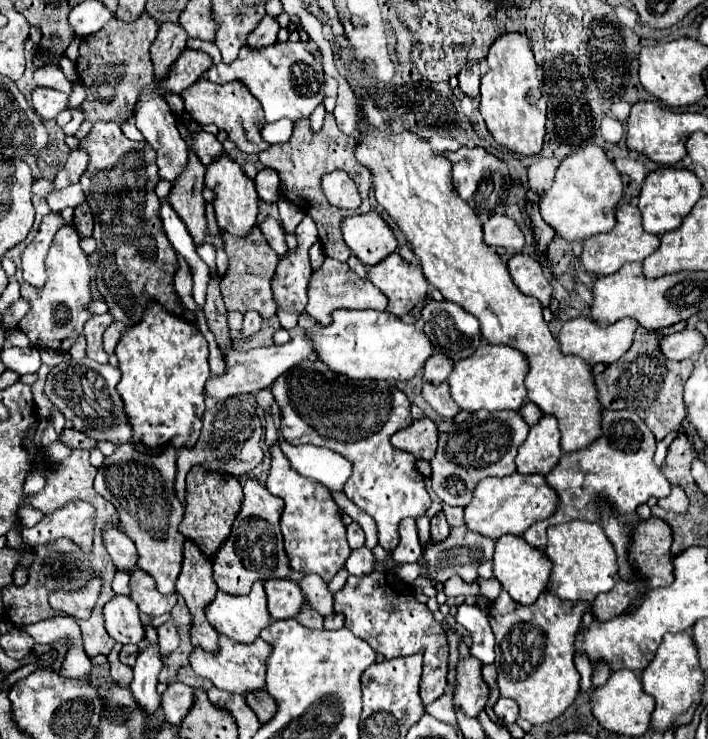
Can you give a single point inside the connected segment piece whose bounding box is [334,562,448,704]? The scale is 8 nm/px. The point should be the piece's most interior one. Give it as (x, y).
(380, 609)

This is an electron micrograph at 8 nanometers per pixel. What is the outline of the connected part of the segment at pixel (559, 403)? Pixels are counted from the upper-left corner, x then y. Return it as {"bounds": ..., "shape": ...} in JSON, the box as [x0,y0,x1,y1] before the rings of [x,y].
{"bounds":[356,110,602,450],"shape":[[[360,110],[360,142],[356,158],[374,176],[378,204],[394,218],[406,234],[408,244],[420,258],[426,280],[442,292],[448,302],[462,306],[478,318],[482,336],[490,344],[506,344],[526,354],[530,372],[524,380],[528,400],[544,414],[558,418],[562,450],[588,448],[602,434],[602,404],[594,388],[590,366],[578,356],[566,356],[542,318],[542,304],[518,290],[504,260],[482,240],[482,222],[474,210],[458,198],[450,184],[452,164],[412,130],[394,132],[392,122],[374,126]]]}

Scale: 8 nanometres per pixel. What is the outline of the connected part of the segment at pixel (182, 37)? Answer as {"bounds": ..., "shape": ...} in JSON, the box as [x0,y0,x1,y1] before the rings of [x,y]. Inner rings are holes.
{"bounds":[150,24,186,86],"shape":[[[162,24],[158,30],[158,36],[150,48],[152,62],[154,62],[154,82],[156,86],[166,80],[166,74],[170,72],[174,60],[180,56],[180,52],[186,48],[186,32],[180,24]]]}

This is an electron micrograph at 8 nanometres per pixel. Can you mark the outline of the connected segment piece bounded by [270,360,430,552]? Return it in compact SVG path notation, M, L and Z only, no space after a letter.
M304 360L298 366L284 372L270 388L276 404L280 406L282 424L280 432L288 444L314 444L330 448L352 462L352 474L346 482L346 496L366 514L376 520L378 544L392 552L398 546L398 524L402 518L420 518L430 508L430 496L424 486L424 476L416 470L416 458L410 452L402 452L390 444L390 436L400 428L414 422L410 416L410 400L402 390L384 380L350 380L348 376L330 372L326 364Z

